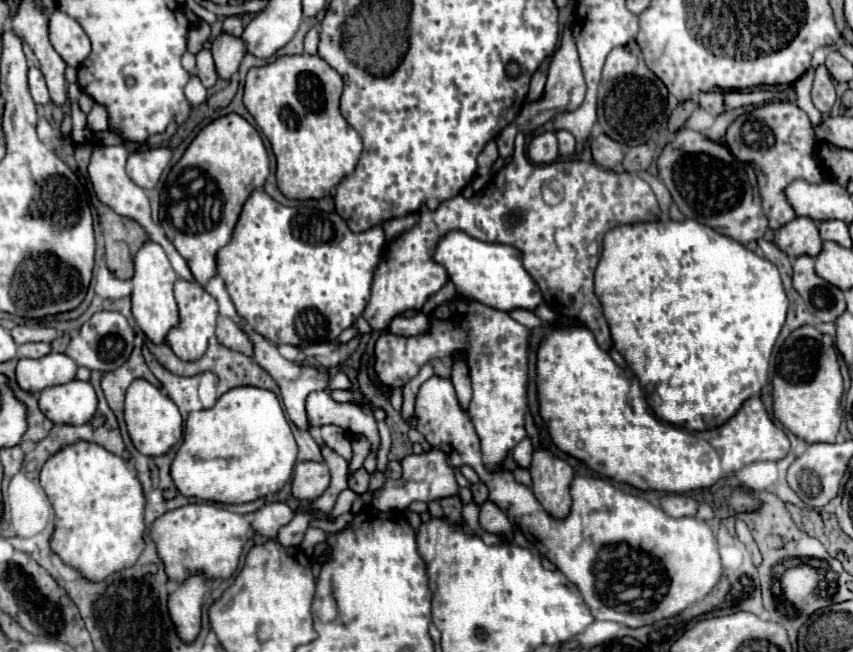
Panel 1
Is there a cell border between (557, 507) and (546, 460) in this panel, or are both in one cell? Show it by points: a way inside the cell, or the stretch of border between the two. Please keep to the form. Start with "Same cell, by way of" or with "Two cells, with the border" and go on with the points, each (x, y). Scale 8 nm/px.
Same cell, by way of (548, 497)

